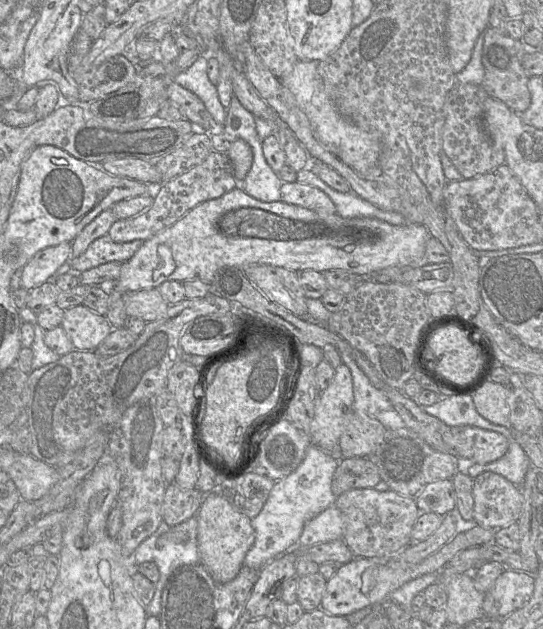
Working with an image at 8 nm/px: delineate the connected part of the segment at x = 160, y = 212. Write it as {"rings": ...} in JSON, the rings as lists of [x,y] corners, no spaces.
{"rings":[[[212,150],[200,164],[158,185],[153,192],[153,204],[148,210],[134,217],[117,219],[109,228],[107,235],[117,243],[145,241],[174,224],[198,204],[221,197],[238,185],[227,153]]]}

